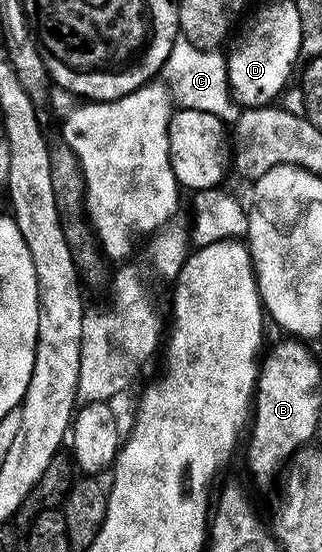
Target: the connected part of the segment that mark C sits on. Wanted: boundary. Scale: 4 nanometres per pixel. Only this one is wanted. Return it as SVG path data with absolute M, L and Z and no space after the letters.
M181 37L171 51L162 75L179 108L210 113L227 125L234 125L240 119L242 109L229 89L227 58L223 54L198 50L188 39Z

